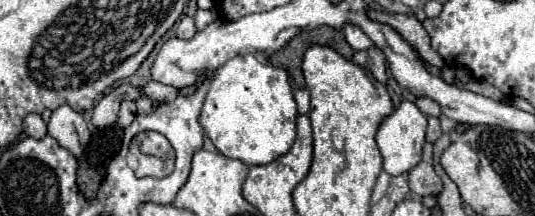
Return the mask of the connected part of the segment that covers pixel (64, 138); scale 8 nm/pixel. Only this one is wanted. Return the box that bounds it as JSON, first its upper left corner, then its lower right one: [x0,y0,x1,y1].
[49,106,91,158]

